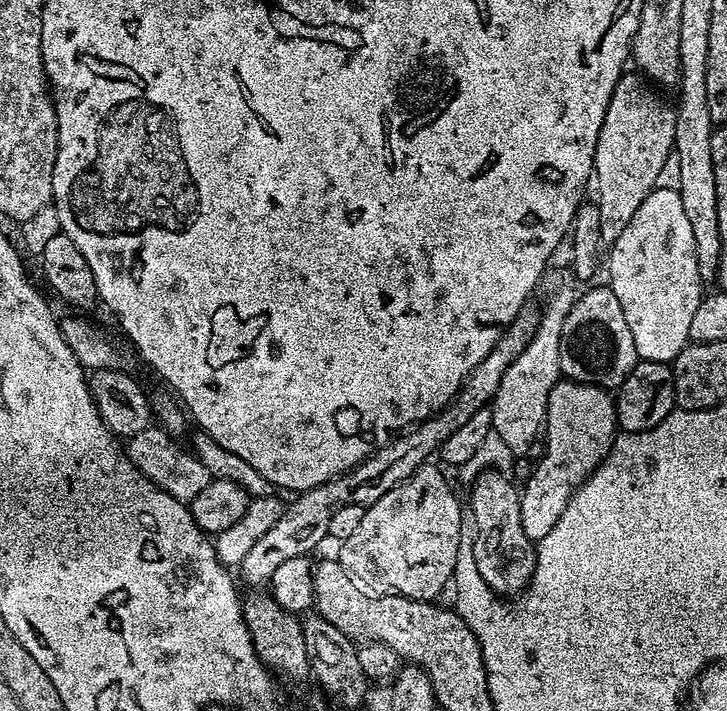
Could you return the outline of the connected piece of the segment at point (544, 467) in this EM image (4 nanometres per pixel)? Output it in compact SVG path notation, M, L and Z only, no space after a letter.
M567 378L558 380L549 394L547 419L548 441L544 444L544 457L537 462L536 473L529 478L528 485L523 485L520 493L522 526L528 537L534 542L546 538L546 534L550 534L550 530L554 530L554 522L558 522L558 518L562 518L562 510L566 510L576 489L604 461L618 435L616 401L613 393L593 384L580 384L577 380Z

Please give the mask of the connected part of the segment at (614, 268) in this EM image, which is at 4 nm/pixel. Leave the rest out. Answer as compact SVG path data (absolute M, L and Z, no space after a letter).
M657 187L648 195L646 202L642 202L642 206L638 206L638 210L634 210L634 218L630 218L630 222L626 222L626 230L622 230L622 234L618 234L616 241L607 249L606 268L607 264L608 280L606 280L606 284L607 287L614 290L614 298L618 298L618 303L622 306L622 314L626 314L626 322L630 325L630 334L634 334L634 350L637 357L640 360L671 365L679 357L680 351L689 347L690 321L694 319L694 310L698 310L702 299L702 291L700 292L702 281L698 274L698 258L694 254L694 230L690 230L690 221L686 218L686 209L682 206L679 191Z

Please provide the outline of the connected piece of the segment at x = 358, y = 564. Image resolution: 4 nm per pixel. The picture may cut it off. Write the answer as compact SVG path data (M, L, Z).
M432 462L425 464L409 480L394 486L394 490L382 494L378 502L368 505L358 530L354 530L354 534L339 545L340 565L361 588L378 596L405 596L411 600L432 602L447 584L449 587L458 558L462 500L452 493L447 478L434 465Z

